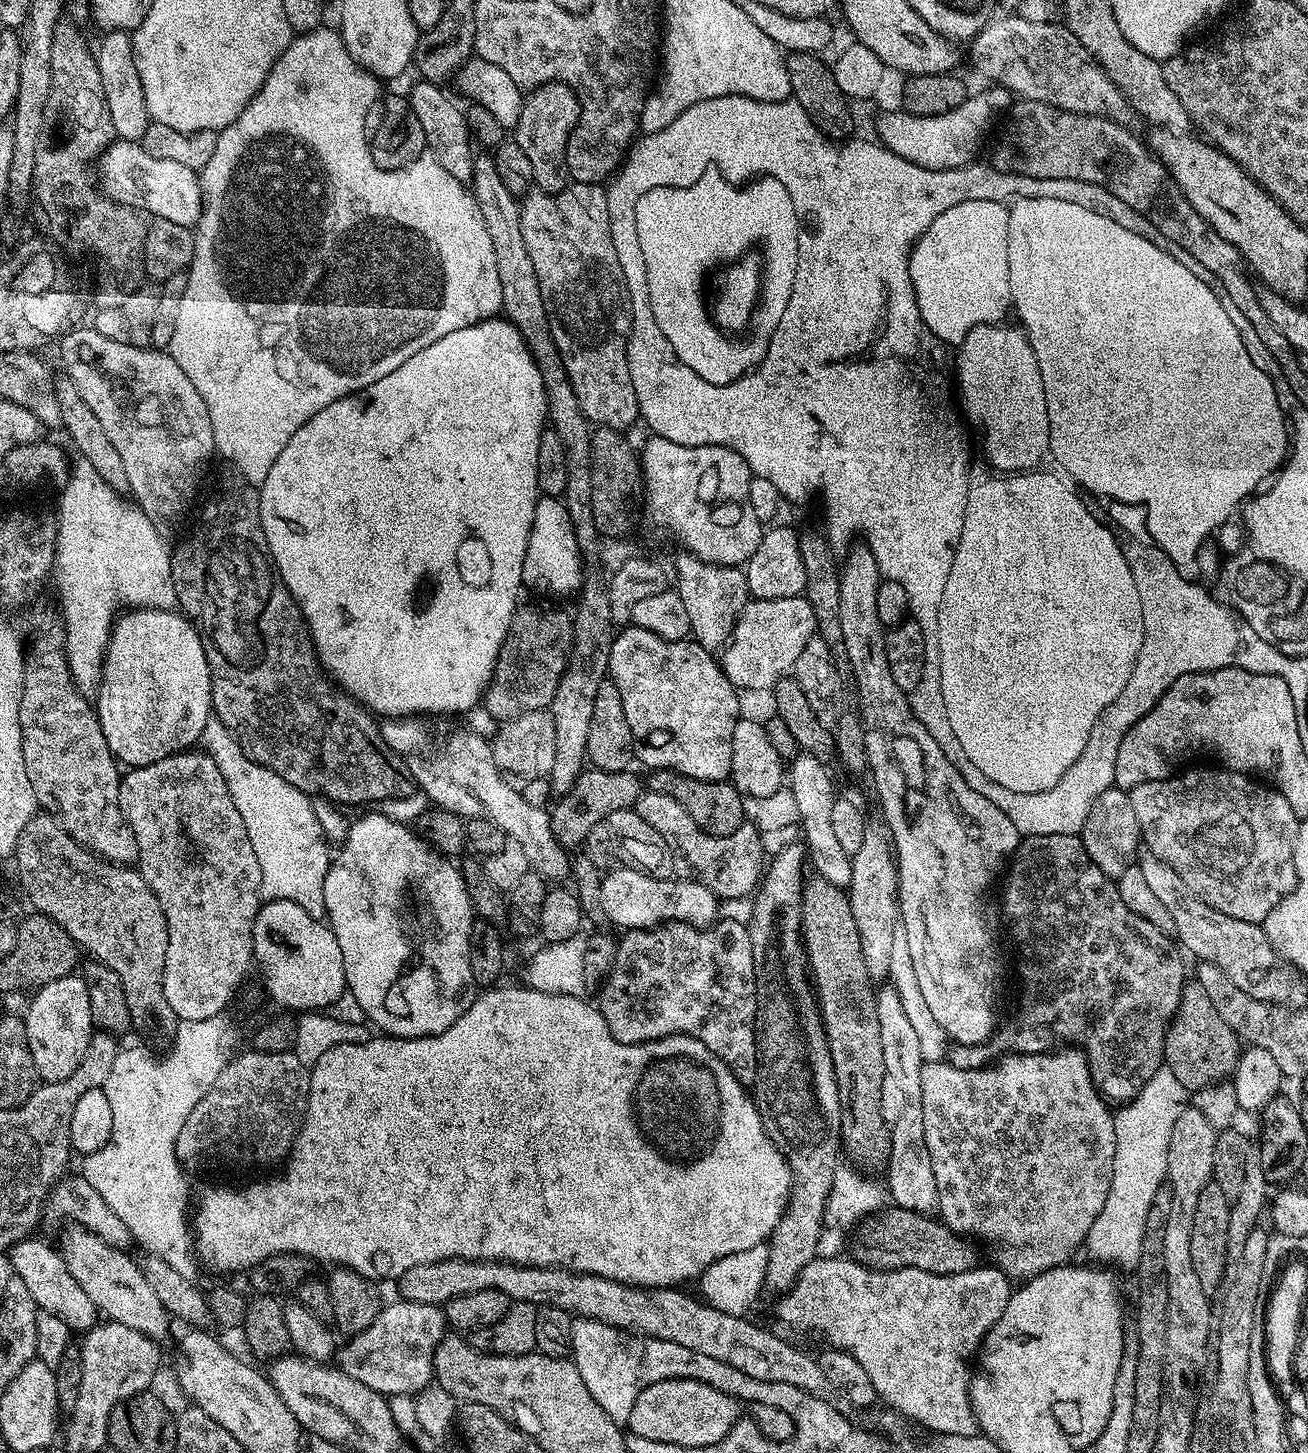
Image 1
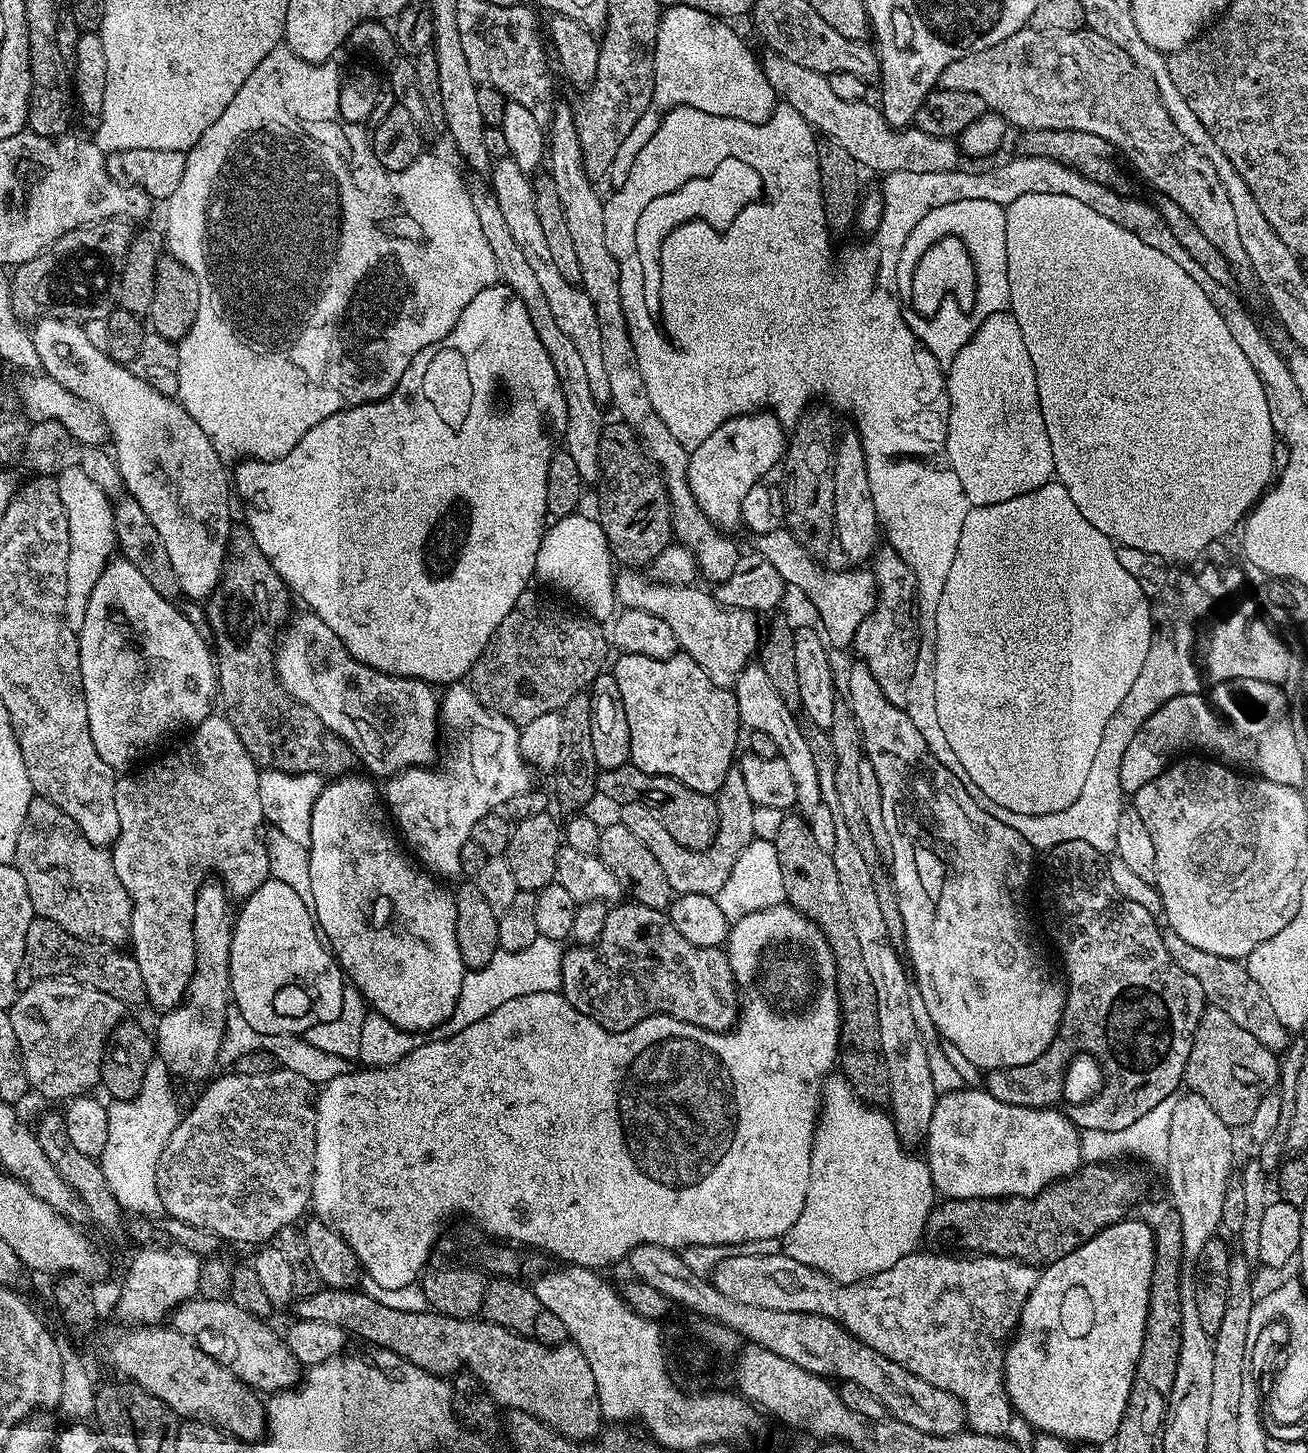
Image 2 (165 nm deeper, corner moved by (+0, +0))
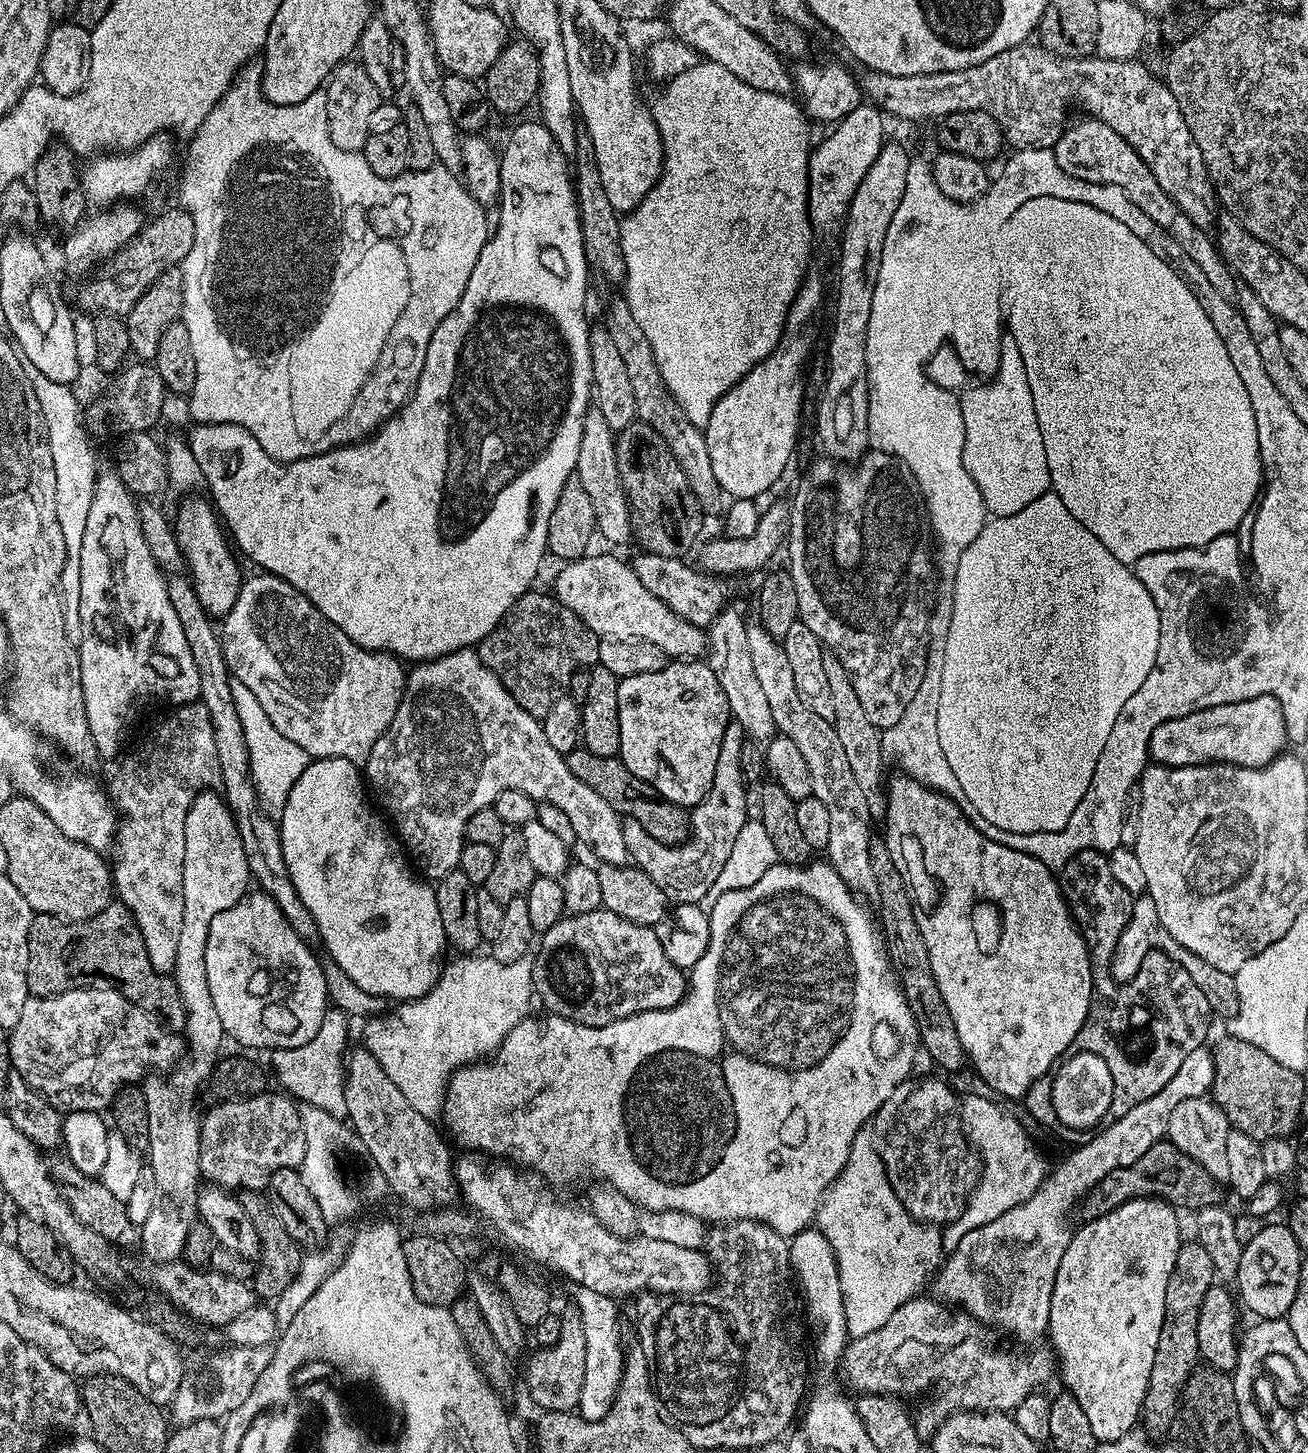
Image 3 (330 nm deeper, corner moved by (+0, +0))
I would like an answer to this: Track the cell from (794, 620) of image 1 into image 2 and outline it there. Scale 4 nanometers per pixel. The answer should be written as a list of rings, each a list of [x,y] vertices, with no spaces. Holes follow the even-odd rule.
[[[624,570],[615,577],[615,595],[624,608],[646,610],[665,620],[670,626],[670,630],[674,630],[674,638],[678,638],[683,655],[694,658],[694,662],[698,662],[698,666],[702,666],[702,670],[706,670],[706,678],[710,678],[710,682],[714,682],[714,686],[732,688],[738,674],[757,655],[762,643],[762,624],[760,628],[759,622],[756,621],[759,620],[757,613],[747,612],[745,608],[725,608],[711,591],[703,592],[700,586],[683,588],[682,586],[657,584],[655,580],[639,571]]]

